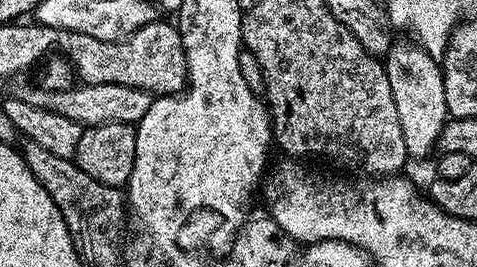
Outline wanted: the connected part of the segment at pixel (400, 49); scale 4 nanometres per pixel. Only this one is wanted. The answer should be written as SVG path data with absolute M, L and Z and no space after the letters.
M399 41L391 45L383 64L391 86L392 99L399 114L407 151L410 158L416 159L434 152L449 116L446 111L446 88L443 87L445 76L442 66L421 46L407 43Z

